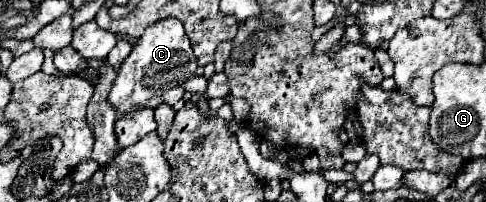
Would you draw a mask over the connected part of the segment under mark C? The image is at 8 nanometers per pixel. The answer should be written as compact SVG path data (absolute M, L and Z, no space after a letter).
M178 19L158 21L144 31L132 53L118 67L116 81L112 83L112 89L108 93L108 105L112 105L120 115L140 111L152 97L160 97L164 91L184 85L190 77L196 75L196 69L198 59L190 47L190 39L182 23Z

